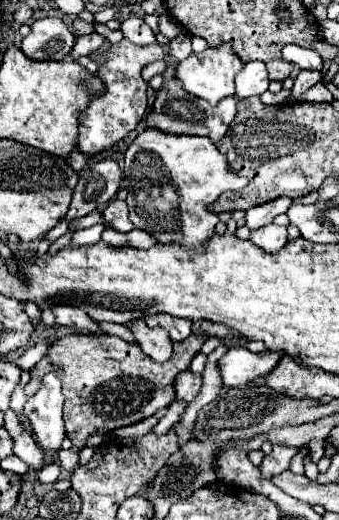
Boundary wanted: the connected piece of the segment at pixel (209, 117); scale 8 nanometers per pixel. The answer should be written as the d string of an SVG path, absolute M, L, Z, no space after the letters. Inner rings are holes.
M172 78L168 84L164 84L156 92L156 102L152 106L152 112L148 114L146 124L152 128L160 128L164 132L170 132L170 134L198 134L198 136L206 136L212 142L216 142L216 140L224 138L234 116L236 116L236 100L234 98L232 98L232 104L210 106L210 104L186 94L182 84L176 78ZM166 88L168 88L168 92L166 92Z

